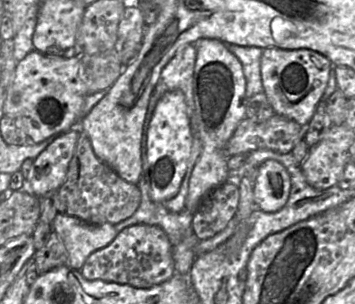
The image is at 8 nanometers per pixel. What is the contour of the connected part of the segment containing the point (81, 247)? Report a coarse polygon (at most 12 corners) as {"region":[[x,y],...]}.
{"region":[[58,212],[52,229],[80,270],[91,253],[114,240],[115,225]]}

